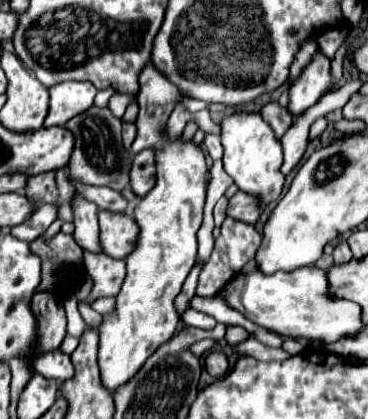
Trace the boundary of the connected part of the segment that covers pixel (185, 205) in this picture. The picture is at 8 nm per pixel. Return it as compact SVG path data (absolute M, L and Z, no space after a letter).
M162 131L162 145L156 147L156 185L150 193L138 203L134 211L134 219L140 225L138 247L126 257L126 279L122 283L122 291L116 297L116 311L110 313L100 325L100 349L98 349L98 365L102 373L102 383L114 391L118 385L124 385L140 365L158 349L158 345L166 343L180 321L174 299L182 289L182 281L188 277L196 259L196 231L202 225L202 207L206 199L206 157L200 145L192 139L184 141L182 135L178 139L170 139L168 131Z

